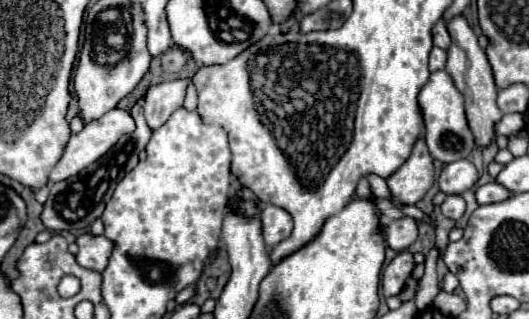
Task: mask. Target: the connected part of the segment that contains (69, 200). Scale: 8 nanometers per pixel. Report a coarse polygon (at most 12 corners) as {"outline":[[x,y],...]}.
{"outline":[[143,100],[137,130],[81,174],[51,186],[47,230],[83,232],[151,138]]}

